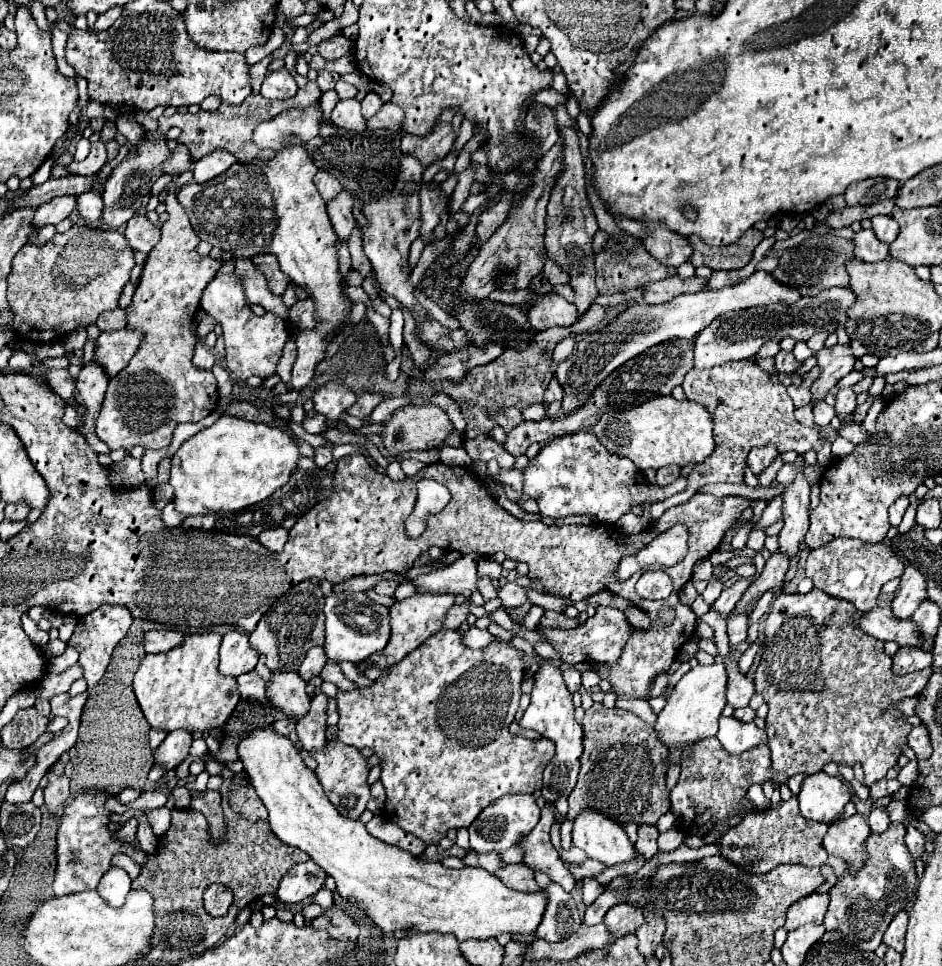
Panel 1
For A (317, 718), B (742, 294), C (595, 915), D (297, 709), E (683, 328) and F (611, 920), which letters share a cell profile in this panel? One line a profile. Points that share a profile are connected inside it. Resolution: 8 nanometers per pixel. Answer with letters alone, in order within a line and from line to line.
A
B E
C
D
F

